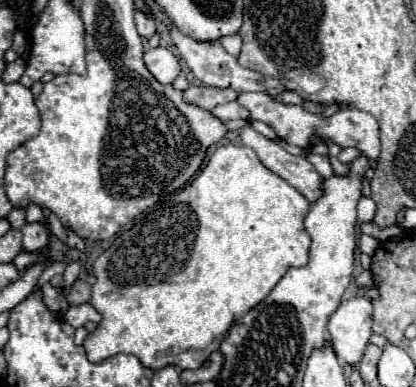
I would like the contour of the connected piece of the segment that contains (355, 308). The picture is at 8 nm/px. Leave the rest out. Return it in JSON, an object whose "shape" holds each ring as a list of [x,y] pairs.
{"shape":[[[353,296],[343,300],[329,318],[329,336],[335,354],[349,366],[355,366],[371,338],[371,310],[369,298]]]}

